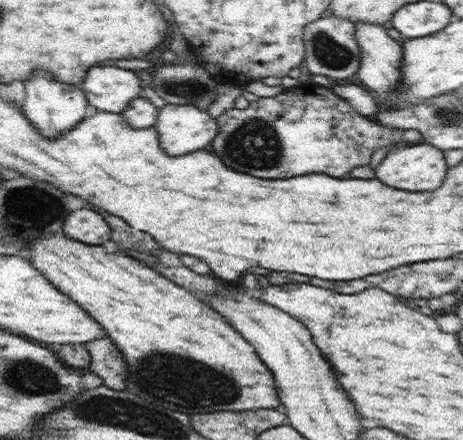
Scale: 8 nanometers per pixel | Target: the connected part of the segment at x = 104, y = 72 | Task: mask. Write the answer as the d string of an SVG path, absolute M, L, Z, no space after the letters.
M95 65L81 82L86 100L97 111L121 113L130 100L142 96L144 83L130 70Z

